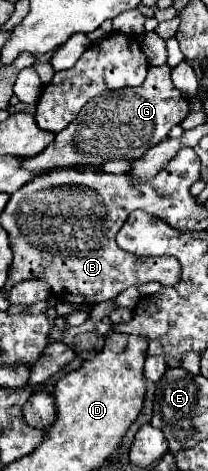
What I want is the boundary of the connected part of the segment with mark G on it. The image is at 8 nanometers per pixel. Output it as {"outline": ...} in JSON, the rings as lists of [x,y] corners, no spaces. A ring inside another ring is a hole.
{"outline":[[[148,67],[146,81],[140,87],[126,87],[126,89],[116,89],[116,91],[106,91],[94,99],[90,99],[78,117],[60,133],[56,133],[56,139],[40,153],[34,157],[28,157],[24,161],[24,167],[34,171],[34,169],[54,169],[54,167],[102,167],[110,159],[138,159],[148,151],[148,147],[154,147],[162,139],[168,137],[170,129],[178,123],[184,121],[184,117],[190,113],[190,99],[182,95],[170,79],[170,67]]]}

